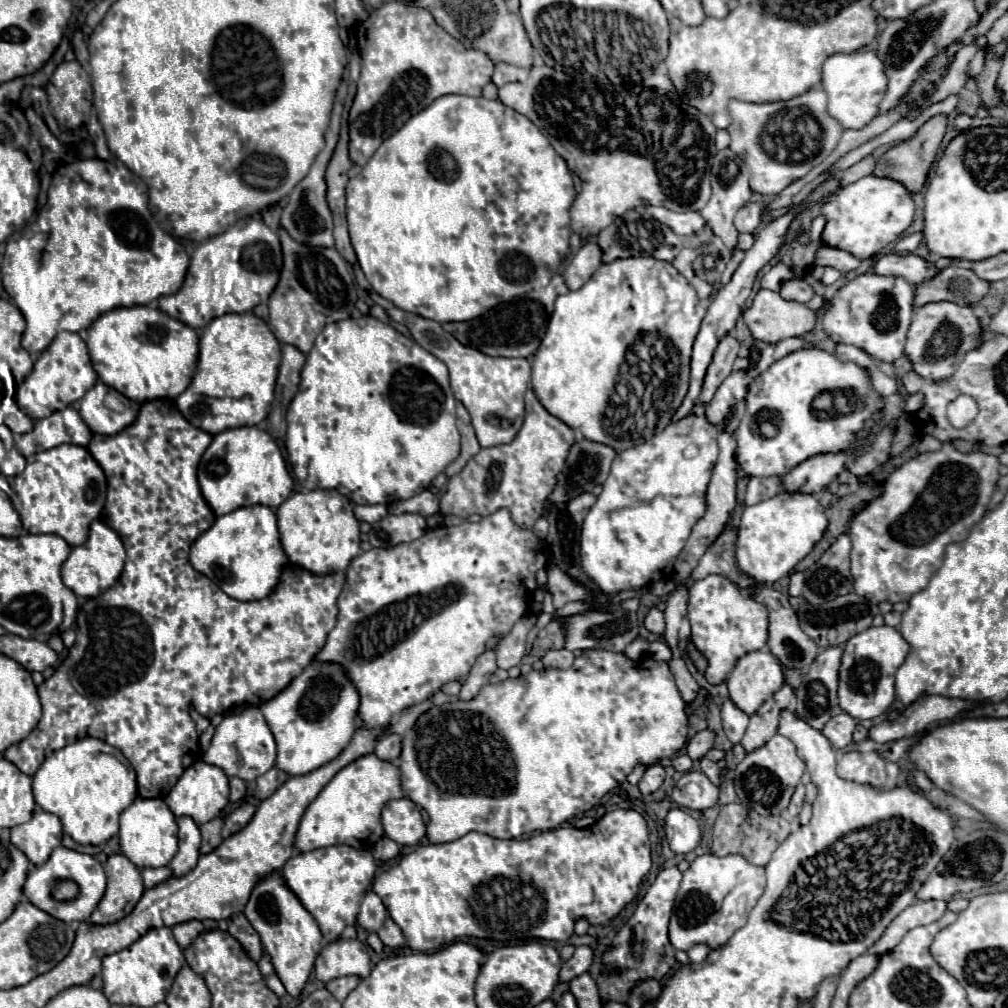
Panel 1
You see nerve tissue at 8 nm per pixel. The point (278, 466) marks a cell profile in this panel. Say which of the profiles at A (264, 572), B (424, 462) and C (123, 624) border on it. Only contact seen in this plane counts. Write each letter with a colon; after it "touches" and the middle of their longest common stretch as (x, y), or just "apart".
A: touches (246, 505)
B: touches (290, 471)
C: touches (198, 480)

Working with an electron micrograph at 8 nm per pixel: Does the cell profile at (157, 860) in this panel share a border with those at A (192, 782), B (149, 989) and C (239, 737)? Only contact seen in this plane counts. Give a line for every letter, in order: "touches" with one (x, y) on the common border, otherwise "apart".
A: touches (168, 808)
B: apart
C: apart

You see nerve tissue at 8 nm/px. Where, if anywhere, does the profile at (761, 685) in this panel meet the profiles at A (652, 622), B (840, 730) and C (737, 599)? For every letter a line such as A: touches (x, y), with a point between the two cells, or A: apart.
A: apart
B: apart
C: touches (741, 657)

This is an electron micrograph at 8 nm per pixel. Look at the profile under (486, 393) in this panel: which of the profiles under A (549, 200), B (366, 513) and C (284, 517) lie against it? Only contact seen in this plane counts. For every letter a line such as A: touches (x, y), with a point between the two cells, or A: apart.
A: touches (404, 309)
B: apart
C: apart

